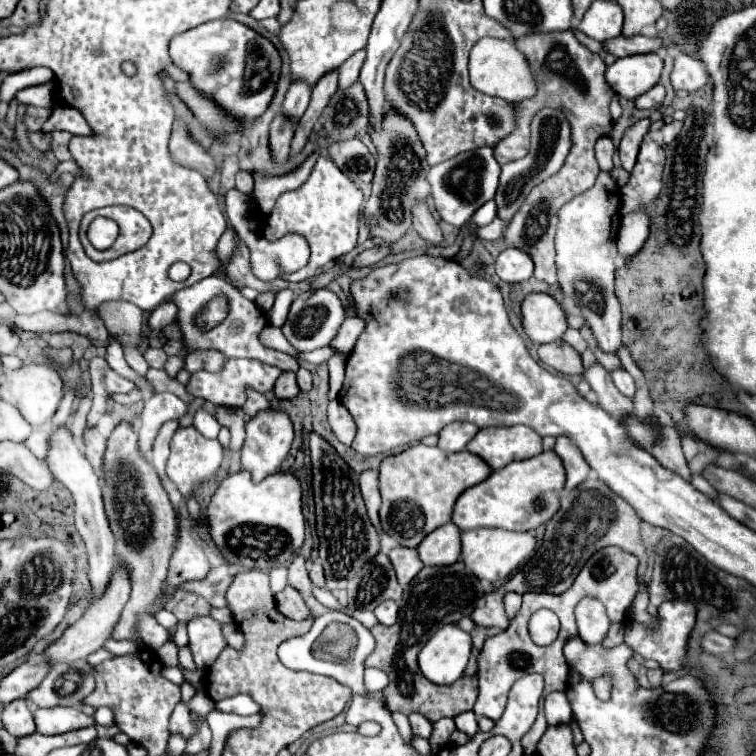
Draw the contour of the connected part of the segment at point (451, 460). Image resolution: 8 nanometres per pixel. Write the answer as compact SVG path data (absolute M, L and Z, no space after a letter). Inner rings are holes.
M417 443L397 455L387 455L381 461L379 473L379 491L383 499L379 519L383 531L403 547L417 547L425 535L451 521L457 497L465 489L481 483L489 473L491 469L487 463L469 451L445 453L439 447Z

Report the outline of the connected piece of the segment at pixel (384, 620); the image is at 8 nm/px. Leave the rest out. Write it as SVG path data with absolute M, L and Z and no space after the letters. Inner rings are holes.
M385 601L373 613L377 615L381 625L393 625L397 621L397 611L399 611L399 607L395 601Z

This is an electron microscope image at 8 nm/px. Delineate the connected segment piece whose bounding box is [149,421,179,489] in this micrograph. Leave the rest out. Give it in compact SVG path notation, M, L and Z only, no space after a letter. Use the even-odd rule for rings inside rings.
M177 421L165 423L165 425L161 427L161 431L159 431L157 439L155 439L155 445L153 445L153 449L151 449L151 455L149 455L153 467L157 469L157 475L159 475L161 483L163 483L167 489L171 487L171 483L167 483L169 477L167 477L167 473L165 473L165 463L167 463L167 457L169 457L169 441L171 441L173 433L177 431L177 427L179 427Z

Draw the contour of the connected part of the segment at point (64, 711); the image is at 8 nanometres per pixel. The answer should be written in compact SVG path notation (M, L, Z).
M51 707L51 709L35 709L33 713L37 731L43 735L67 733L73 729L81 729L87 725L95 725L93 717L83 715L75 707Z

